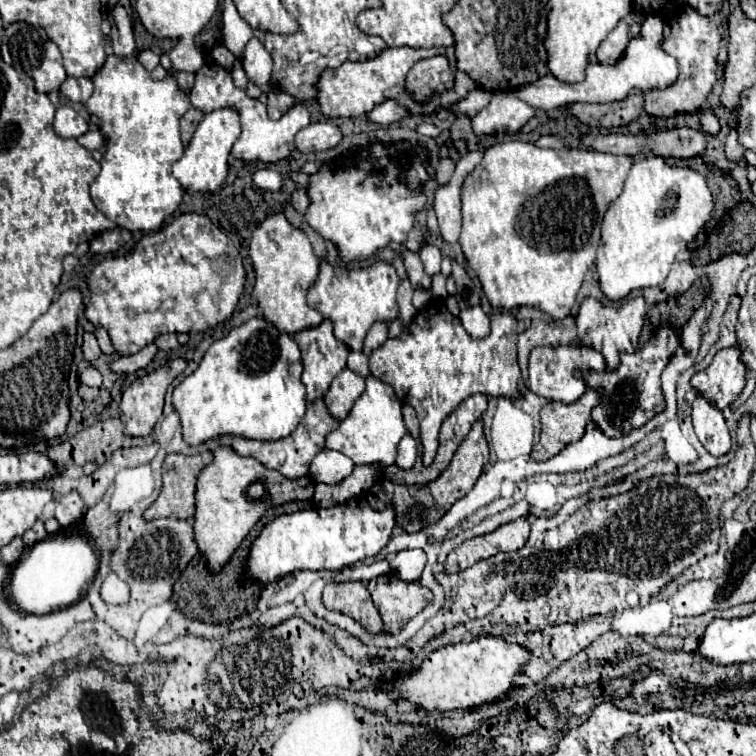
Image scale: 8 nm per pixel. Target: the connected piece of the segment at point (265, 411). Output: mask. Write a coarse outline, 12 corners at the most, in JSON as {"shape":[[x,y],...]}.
{"shape":[[254,317],[172,393],[188,445],[288,437],[296,341]]}

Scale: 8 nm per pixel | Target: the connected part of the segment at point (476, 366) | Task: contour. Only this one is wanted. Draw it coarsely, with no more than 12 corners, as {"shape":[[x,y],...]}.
{"shape":[[444,301],[370,353],[416,409],[422,463],[470,395],[518,397],[518,321],[472,339]]}

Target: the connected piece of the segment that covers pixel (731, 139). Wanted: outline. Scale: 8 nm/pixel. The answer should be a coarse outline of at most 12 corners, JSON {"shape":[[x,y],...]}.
{"shape":[[732,129],[724,143],[724,155],[728,161],[742,161],[744,147],[736,139]]}

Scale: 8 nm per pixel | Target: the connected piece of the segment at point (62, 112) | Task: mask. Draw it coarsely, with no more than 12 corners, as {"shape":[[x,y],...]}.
{"shape":[[60,105],[54,131],[60,137],[80,137],[86,119],[70,105]]}

